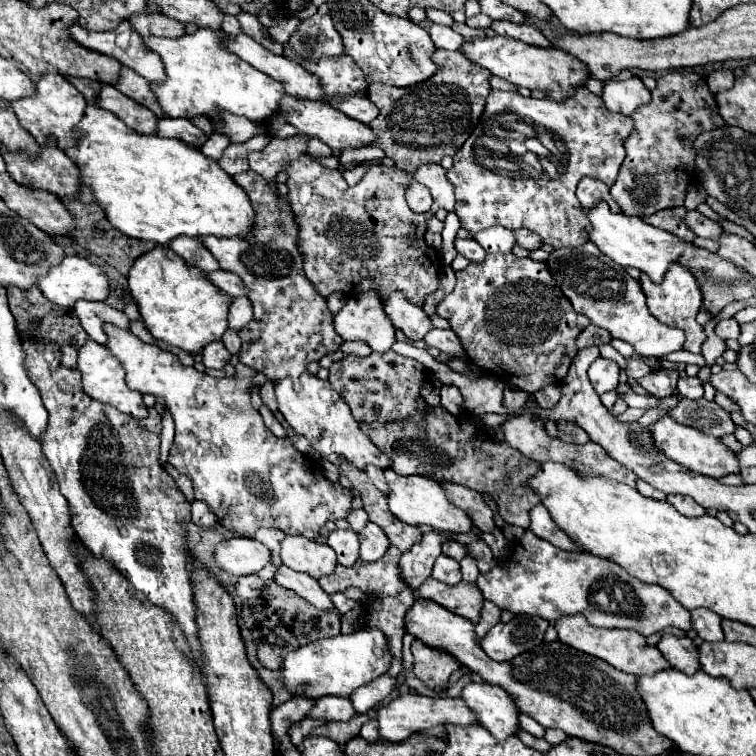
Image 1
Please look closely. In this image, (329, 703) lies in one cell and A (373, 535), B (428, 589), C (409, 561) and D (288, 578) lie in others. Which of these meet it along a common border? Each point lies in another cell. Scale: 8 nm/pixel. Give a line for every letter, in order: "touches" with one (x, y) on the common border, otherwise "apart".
A: apart
B: apart
C: apart
D: apart

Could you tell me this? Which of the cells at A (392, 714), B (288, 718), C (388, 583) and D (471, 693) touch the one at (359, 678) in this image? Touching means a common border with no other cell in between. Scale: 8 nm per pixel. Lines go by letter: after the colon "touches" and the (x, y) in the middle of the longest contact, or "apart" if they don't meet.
A: apart
B: touches (301, 696)
C: touches (386, 644)
D: apart

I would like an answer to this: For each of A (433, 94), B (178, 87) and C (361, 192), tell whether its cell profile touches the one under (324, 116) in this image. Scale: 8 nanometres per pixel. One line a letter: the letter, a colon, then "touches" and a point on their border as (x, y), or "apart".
A: touches (371, 132)
B: touches (279, 101)
C: apart

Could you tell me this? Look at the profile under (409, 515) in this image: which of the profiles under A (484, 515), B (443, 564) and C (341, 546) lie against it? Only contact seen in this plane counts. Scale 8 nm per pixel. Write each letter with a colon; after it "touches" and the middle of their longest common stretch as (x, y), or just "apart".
A: touches (454, 504)
B: apart
C: apart

